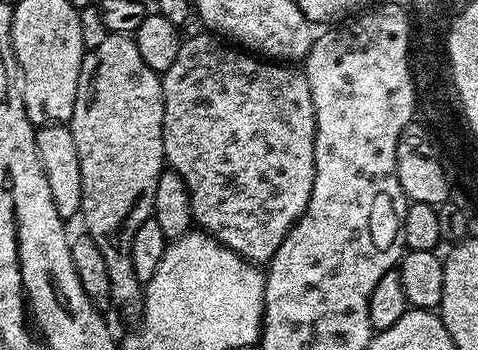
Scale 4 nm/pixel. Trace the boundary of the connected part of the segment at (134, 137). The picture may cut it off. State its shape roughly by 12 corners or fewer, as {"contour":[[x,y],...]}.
{"contour":[[135,40],[87,50],[70,128],[110,301],[164,159],[164,86]]}

